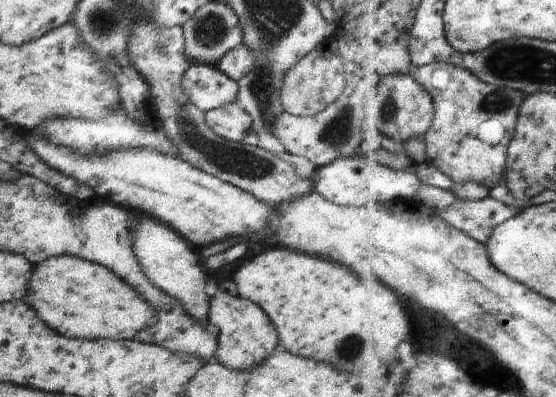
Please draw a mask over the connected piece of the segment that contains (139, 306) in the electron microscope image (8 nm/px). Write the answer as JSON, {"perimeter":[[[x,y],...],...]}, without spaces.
{"perimeter":[[[55,256],[34,265],[27,297],[22,299],[39,319],[68,338],[134,340],[139,331],[155,325],[155,311],[107,267],[75,256]]]}

